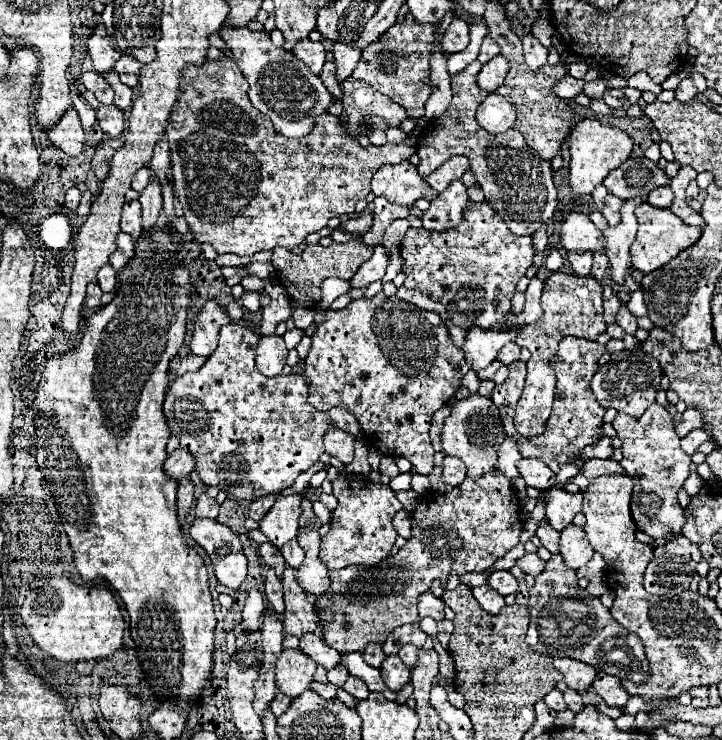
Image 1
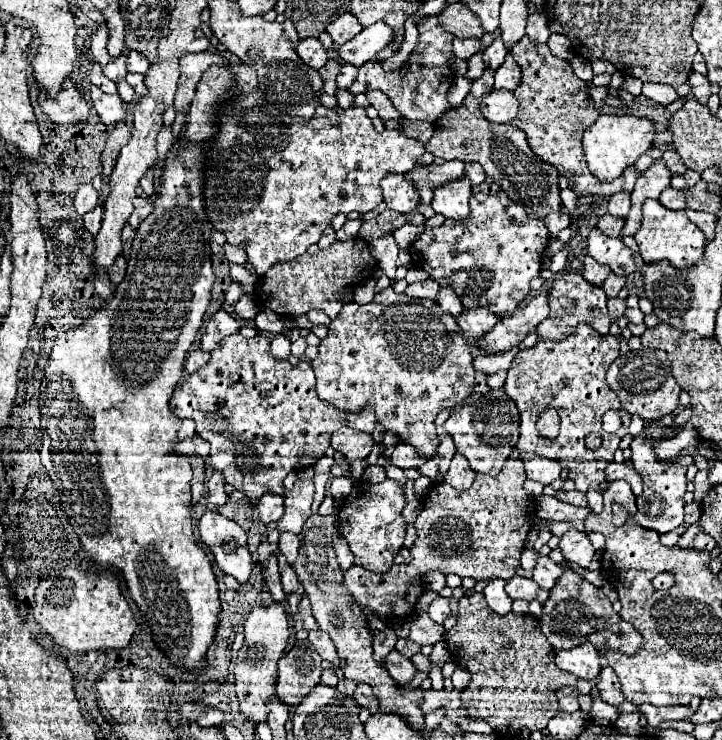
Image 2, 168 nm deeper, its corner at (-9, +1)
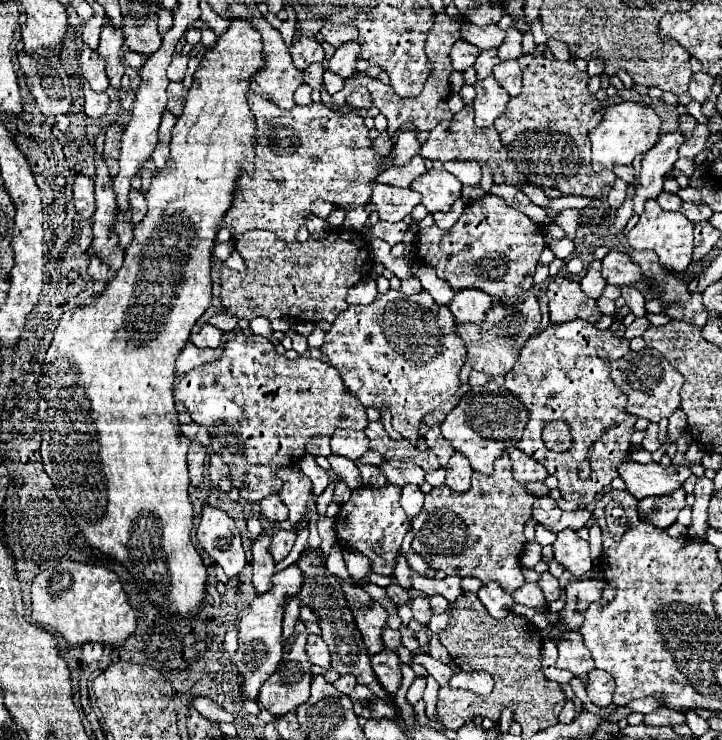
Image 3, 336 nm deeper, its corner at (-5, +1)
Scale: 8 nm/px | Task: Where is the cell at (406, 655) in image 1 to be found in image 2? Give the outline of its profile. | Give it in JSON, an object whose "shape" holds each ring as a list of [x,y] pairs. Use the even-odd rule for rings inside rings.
{"shape":[[[398,639],[396,641],[396,649],[404,655],[404,657],[412,657],[420,651],[420,645],[414,645],[410,639]]]}

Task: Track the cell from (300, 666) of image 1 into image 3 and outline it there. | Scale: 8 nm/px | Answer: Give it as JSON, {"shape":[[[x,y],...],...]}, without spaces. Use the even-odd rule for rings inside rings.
{"shape":[[[306,633],[298,635],[288,655],[280,661],[274,675],[260,687],[258,703],[272,715],[284,715],[308,701],[310,695],[310,659],[306,655]]]}

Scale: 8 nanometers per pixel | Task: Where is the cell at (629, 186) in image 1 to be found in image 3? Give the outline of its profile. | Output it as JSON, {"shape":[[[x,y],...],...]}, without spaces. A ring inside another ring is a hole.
{"shape":[[[536,45],[532,53],[518,57],[522,67],[522,93],[512,97],[506,113],[494,123],[502,143],[510,147],[518,171],[538,187],[556,187],[562,195],[604,197],[608,195],[616,175],[612,171],[594,173],[588,131],[600,123],[602,105],[588,93],[588,73],[578,71],[572,61],[558,61],[546,45]]]}

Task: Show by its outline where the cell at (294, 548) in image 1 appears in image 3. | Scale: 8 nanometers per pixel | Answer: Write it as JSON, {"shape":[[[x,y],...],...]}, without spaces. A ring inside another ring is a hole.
{"shape":[[[280,529],[280,531],[272,537],[270,553],[272,553],[272,557],[274,557],[276,563],[282,561],[282,559],[290,553],[290,549],[292,549],[292,545],[294,545],[294,539],[296,539],[296,531],[294,531],[294,529],[292,529],[292,531]]]}

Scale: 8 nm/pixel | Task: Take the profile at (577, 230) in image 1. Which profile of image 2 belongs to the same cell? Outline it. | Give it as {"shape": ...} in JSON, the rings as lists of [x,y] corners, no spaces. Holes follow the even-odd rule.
{"shape":[[[600,229],[590,231],[588,255],[592,255],[598,263],[608,265],[620,277],[626,277],[636,271],[632,251],[622,243],[622,239],[606,237],[604,233],[600,233]]]}

